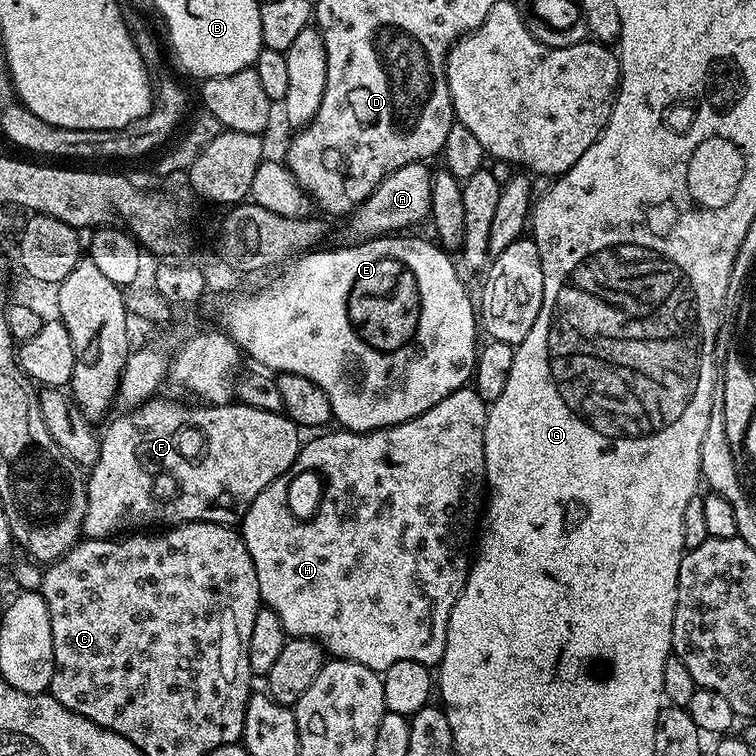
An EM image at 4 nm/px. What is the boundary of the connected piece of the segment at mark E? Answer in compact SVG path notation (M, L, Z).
M389 234L368 238L363 242L352 242L356 244L350 245L349 248L332 248L329 252L311 251L303 255L294 268L281 280L274 281L269 288L260 288L257 292L246 293L245 296L222 297L216 304L216 320L220 323L217 325L240 347L241 353L247 359L249 356L250 359L257 360L261 369L272 374L302 374L302 378L310 378L314 386L322 386L326 398L330 398L333 421L341 429L349 432L376 432L379 428L392 428L410 418L418 418L423 412L430 410L430 406L438 406L442 398L454 394L473 379L476 371L478 317L470 306L465 281L461 274L459 276L456 273L456 268L448 257L451 255L431 239L428 241L420 236L408 235L412 234Z

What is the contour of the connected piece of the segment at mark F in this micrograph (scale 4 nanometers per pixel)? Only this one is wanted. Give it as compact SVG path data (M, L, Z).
M153 398L145 400L138 408L125 411L118 420L114 421L108 429L103 430L100 436L100 454L95 464L91 465L86 476L88 486L88 505L84 519L83 535L90 540L107 540L117 534L127 533L129 530L140 530L143 524L160 524L156 526L175 526L189 524L190 522L214 522L236 526L243 521L246 510L250 510L250 502L270 486L279 476L285 475L296 461L296 455L302 447L301 429L293 420L288 419L284 412L271 412L258 410L254 406L246 406L239 402L231 404L214 404L200 406L204 408L187 408L184 404L175 404L172 400Z

